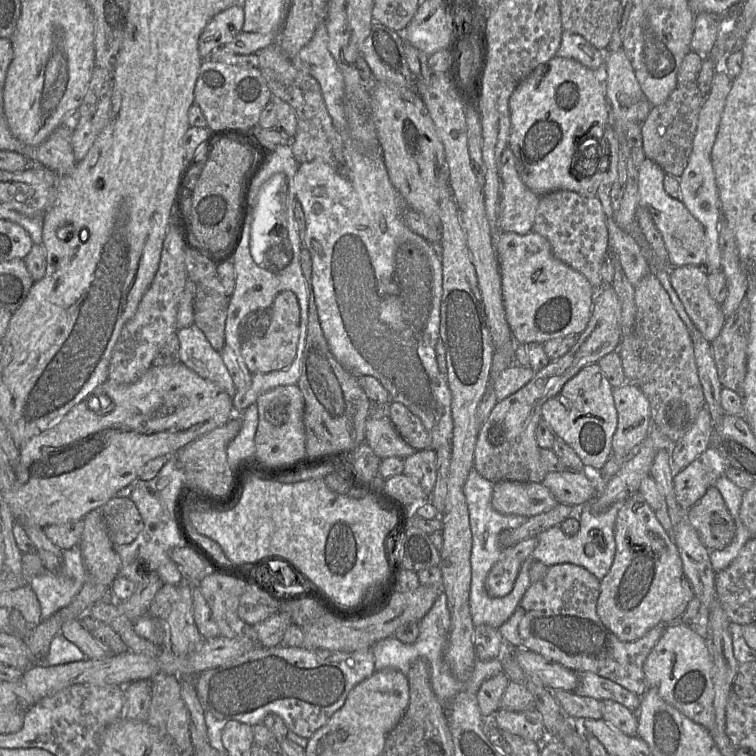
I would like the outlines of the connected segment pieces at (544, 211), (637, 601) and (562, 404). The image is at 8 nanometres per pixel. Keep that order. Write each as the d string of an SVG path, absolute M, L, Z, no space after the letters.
M559 190L539 195L531 231L546 238L553 255L582 273L593 287L593 302L603 291L600 266L608 253L607 217L597 196L586 197L574 191Z
M638 491L625 500L618 511L614 536L616 553L608 574L600 581L596 611L604 626L617 638L624 642L632 642L643 637L658 624L679 620L694 597L694 593L684 574L682 560L673 537L664 530L656 511Z
M598 363L580 369L561 390L541 408L543 419L555 436L563 439L579 456L584 467L602 469L612 455L612 439L617 428L618 414L610 385Z

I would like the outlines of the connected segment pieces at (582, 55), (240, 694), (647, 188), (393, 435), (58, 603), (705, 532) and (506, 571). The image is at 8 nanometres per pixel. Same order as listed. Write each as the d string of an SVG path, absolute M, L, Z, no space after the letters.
M563 30L556 56L574 59L592 70L597 70L605 66L606 51L595 48L579 34Z
M282 645L275 647L255 646L231 662L201 672L194 677L193 684L204 712L211 714L218 721L235 720L254 726L261 723L267 715L276 714L283 719L288 730L309 739L343 706L353 688L375 671L374 655L371 648L349 653Z
M647 157L638 166L639 205L644 206L650 212L662 235L672 267L689 264L703 266L707 256L704 227L681 200L666 193L663 186L664 174L664 170Z
M368 417L365 422L365 442L380 459L405 459L417 451L402 439L390 418Z
M79 546L62 551L62 566L59 571L45 571L29 582L40 605L41 619L46 620L69 605L87 579Z
M715 485L685 514L701 542L709 550L724 549L733 541L736 534L735 522Z
M530 537L502 550L485 580L489 596L500 598L511 592L522 563L531 556L536 544L536 537Z

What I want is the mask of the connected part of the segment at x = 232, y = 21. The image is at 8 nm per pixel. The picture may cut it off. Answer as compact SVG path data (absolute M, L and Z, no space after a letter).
M236 3L216 14L199 37L198 50L201 58L209 59L214 49L231 42L242 31L244 19L242 3Z

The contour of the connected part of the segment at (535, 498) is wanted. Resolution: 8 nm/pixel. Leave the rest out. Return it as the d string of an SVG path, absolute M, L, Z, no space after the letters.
M500 481L494 483L491 505L504 515L536 516L558 504L542 483Z

